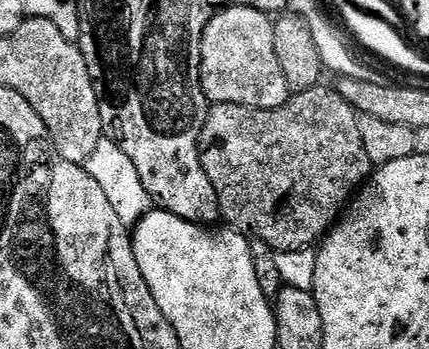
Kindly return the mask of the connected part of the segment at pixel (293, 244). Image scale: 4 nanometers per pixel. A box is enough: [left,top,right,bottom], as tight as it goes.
[200,85,371,252]

